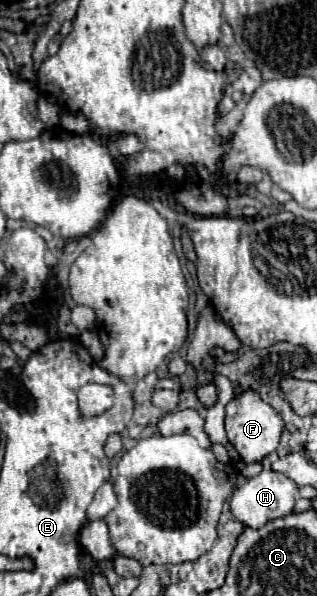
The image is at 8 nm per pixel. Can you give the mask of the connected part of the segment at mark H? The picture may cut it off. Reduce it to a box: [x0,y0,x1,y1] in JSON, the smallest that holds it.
[229,470,297,528]

